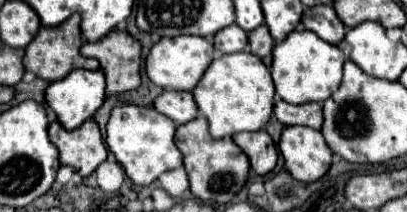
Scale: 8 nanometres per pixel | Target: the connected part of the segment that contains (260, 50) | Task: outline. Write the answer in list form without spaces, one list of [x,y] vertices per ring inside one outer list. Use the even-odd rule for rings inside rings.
[[[262,24],[260,28],[252,30],[248,34],[248,42],[250,42],[250,52],[256,54],[266,66],[272,64],[272,48],[274,48],[274,40],[270,38],[268,26]]]

